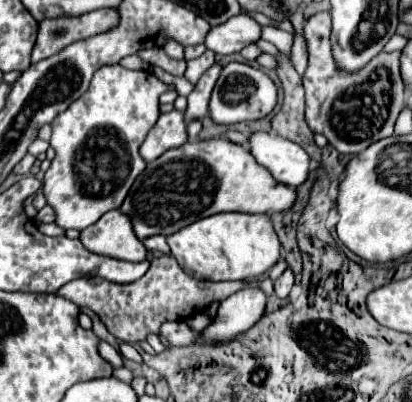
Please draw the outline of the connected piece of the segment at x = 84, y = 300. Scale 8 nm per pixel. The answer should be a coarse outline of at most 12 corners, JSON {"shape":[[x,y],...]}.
{"shape":[[165,236],[143,240],[143,278],[85,276],[61,296],[129,344],[223,300],[223,282],[187,276]]}

